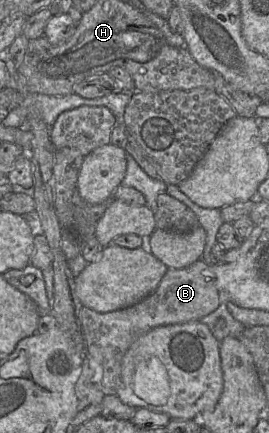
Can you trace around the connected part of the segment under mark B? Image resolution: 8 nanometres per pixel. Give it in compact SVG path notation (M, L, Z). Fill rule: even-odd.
M201 258L184 268L168 268L154 292L135 305L124 309L100 313L82 306L80 310L80 318L85 339L85 355L89 359L93 370L93 383L99 387L104 395L116 395L121 382L123 357L130 346L141 335L159 326L200 321L201 318L207 316L218 308L220 305L220 297L219 291L215 285L215 275L212 269L215 262L216 261L207 264Z

